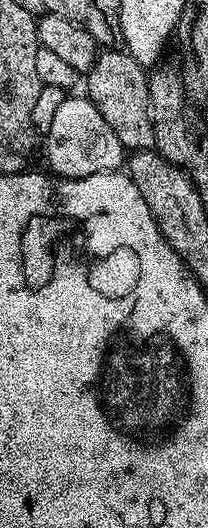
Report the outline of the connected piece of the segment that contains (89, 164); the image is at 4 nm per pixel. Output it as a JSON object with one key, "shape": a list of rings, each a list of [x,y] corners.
{"shape":[[[64,96],[53,123],[45,131],[45,153],[51,164],[50,172],[56,177],[88,177],[94,173],[109,173],[118,170],[125,161],[122,143],[113,135],[113,127],[105,123],[101,111],[86,96]]]}

